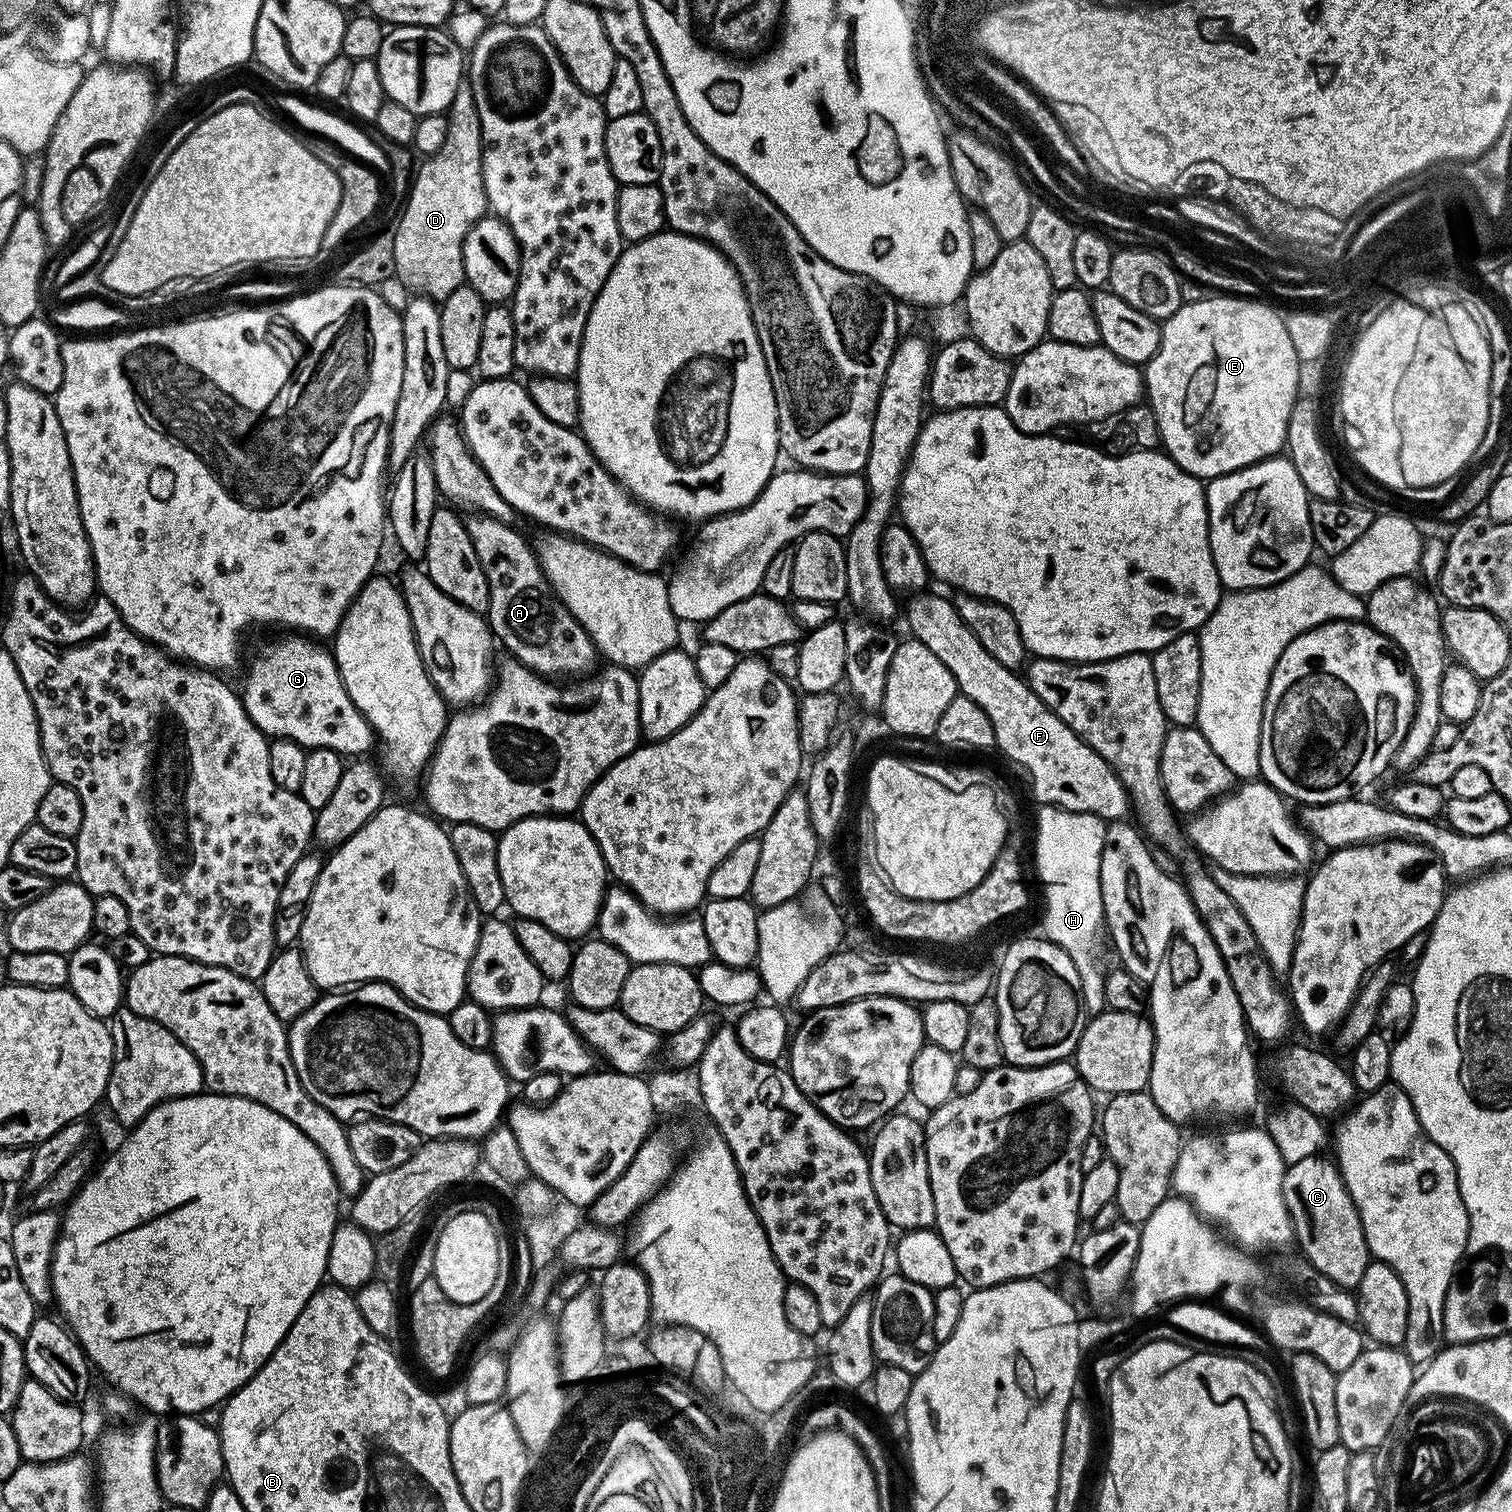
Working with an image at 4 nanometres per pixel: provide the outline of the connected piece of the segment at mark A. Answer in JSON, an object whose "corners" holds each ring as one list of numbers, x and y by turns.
{"corners":[[483,514,469,517,466,520,468,533,488,579,490,598,486,619,495,639,501,645,504,643,520,663,546,678,564,678,560,676,567,672,591,673,597,667,596,643,559,596,550,591,533,545,531,548,512,524,503,524]]}

